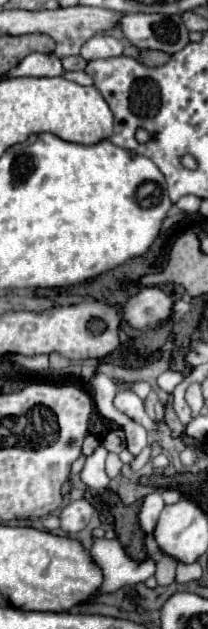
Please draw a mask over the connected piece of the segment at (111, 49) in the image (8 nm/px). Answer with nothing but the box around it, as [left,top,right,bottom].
[80,35,124,61]

